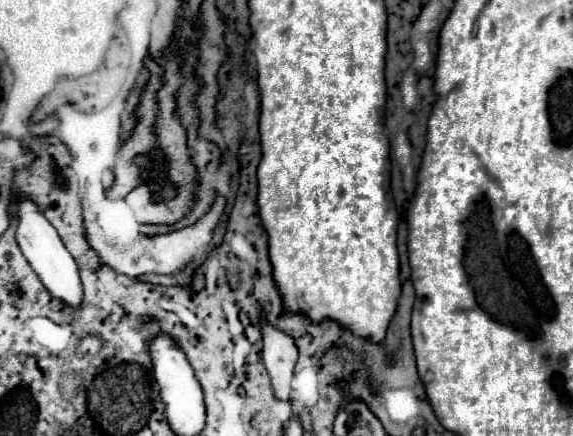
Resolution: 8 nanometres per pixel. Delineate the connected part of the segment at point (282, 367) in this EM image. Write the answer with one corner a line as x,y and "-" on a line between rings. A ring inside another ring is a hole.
264,313
260,315
260,333
262,333
262,361
268,369
274,395
288,403
290,391
292,391
292,377
294,377
294,365
298,359
298,347
294,339
280,331
278,327
270,325

